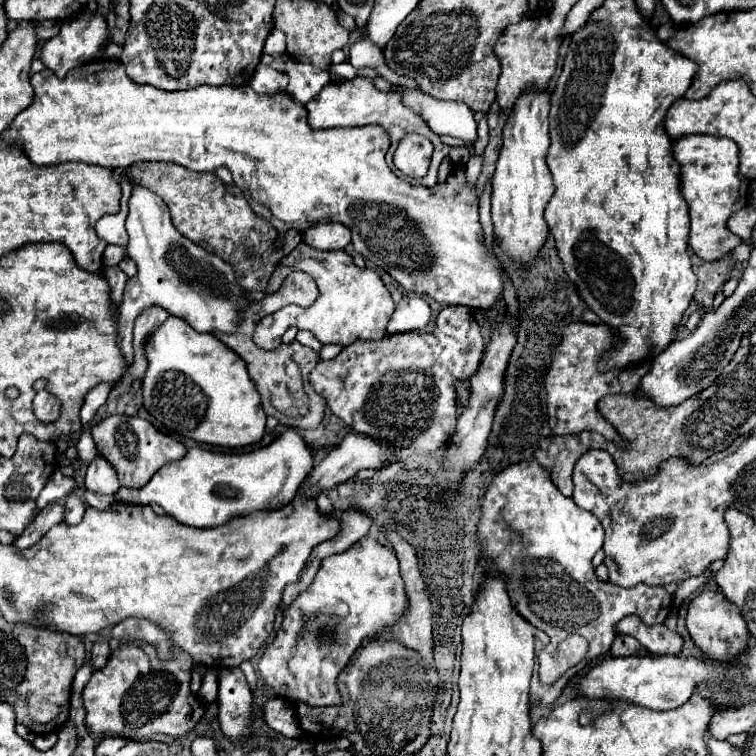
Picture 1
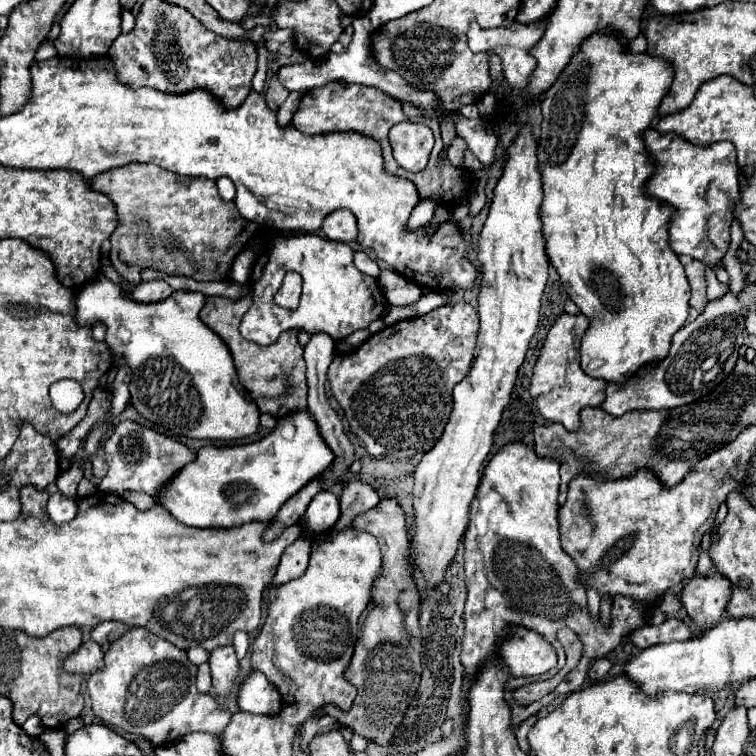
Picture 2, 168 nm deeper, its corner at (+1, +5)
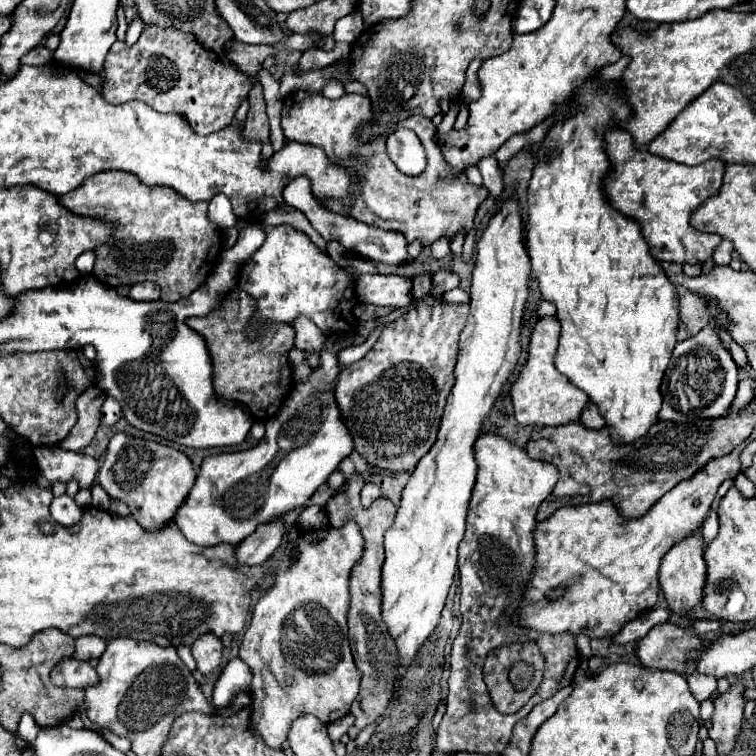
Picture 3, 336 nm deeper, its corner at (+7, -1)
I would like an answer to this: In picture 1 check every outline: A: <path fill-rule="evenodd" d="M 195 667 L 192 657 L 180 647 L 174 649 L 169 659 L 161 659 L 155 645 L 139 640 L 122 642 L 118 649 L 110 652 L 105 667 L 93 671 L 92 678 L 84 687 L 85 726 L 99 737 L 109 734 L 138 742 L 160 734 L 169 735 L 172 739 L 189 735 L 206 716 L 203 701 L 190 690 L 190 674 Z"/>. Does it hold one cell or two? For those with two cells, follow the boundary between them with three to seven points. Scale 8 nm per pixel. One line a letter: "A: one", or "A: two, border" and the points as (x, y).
A: one

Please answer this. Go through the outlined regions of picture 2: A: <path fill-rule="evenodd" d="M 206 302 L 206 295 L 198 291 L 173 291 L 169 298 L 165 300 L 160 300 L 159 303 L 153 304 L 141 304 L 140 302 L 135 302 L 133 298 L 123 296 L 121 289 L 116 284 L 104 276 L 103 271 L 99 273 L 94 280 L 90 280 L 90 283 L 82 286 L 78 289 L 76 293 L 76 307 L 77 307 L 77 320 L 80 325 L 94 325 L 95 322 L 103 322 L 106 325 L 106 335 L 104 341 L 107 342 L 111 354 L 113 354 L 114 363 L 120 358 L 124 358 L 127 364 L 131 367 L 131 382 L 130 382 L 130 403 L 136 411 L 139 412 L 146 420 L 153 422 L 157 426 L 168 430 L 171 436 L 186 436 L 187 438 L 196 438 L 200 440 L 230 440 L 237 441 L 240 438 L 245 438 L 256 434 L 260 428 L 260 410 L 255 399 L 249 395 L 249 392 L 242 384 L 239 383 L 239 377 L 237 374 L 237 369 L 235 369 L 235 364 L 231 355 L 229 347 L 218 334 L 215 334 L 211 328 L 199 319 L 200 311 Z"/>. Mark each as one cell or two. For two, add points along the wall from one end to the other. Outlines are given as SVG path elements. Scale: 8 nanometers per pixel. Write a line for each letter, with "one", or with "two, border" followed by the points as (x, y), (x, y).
A: one

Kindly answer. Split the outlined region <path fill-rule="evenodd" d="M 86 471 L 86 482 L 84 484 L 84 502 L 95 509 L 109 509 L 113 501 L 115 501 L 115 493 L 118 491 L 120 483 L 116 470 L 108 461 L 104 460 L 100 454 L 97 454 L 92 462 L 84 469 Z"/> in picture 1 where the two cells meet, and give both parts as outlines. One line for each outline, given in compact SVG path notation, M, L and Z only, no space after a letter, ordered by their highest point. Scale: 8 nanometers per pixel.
M100 454L92 459L92 462L85 467L83 473L85 470L88 471L86 471L86 482L83 481L83 484L84 489L88 492L91 491L101 496L115 496L115 493L121 487L116 470Z
M84 490L84 495L82 496L84 502L88 503L89 506L94 507L95 509L109 509L113 501L115 501L115 496L99 495L94 494L94 492Z

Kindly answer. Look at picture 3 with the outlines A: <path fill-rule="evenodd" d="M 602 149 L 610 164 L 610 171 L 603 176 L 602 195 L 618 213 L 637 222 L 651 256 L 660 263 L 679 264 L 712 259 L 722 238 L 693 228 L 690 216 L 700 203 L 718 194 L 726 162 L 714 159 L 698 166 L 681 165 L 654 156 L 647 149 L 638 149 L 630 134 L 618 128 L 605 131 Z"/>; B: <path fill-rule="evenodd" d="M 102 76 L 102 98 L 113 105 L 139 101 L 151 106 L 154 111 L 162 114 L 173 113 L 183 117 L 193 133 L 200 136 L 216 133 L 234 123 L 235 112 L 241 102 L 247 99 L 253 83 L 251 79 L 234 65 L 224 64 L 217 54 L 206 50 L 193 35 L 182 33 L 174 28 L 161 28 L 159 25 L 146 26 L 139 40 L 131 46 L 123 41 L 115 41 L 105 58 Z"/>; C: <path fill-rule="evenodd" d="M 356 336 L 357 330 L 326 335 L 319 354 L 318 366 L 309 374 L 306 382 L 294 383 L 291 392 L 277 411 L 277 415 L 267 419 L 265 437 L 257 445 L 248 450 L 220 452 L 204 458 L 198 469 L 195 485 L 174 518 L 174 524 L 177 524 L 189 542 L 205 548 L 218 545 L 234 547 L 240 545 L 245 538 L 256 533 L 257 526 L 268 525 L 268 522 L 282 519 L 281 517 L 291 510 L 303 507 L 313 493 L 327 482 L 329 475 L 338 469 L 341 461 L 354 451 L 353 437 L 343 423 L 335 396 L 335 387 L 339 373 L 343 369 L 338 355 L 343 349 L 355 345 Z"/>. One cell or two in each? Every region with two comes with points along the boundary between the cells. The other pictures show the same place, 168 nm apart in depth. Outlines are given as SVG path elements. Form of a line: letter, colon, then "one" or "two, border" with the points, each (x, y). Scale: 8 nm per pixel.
A: one
B: one
C: one

